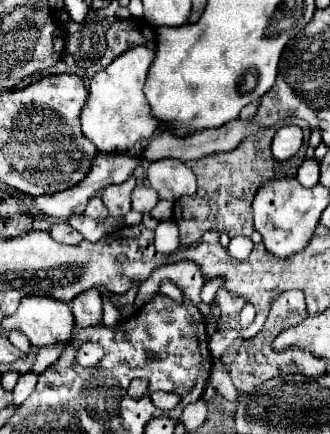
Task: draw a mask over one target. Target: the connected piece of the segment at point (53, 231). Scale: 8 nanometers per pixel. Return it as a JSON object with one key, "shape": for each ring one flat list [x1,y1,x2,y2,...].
{"shape":[[57,223,57,225,53,225,49,229,49,235,57,243,65,243,65,245,79,245,83,241,83,237,69,223]]}

